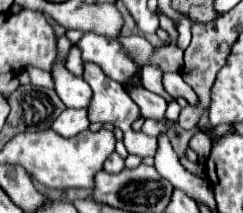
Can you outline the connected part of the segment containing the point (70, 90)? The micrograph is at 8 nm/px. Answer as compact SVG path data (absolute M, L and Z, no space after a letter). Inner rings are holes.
M66 36L58 38L58 60L52 70L54 84L56 84L54 90L68 108L84 108L86 110L92 100L92 88L84 82L84 78L78 78L64 68L64 58L66 58L70 46L72 46L72 42Z

